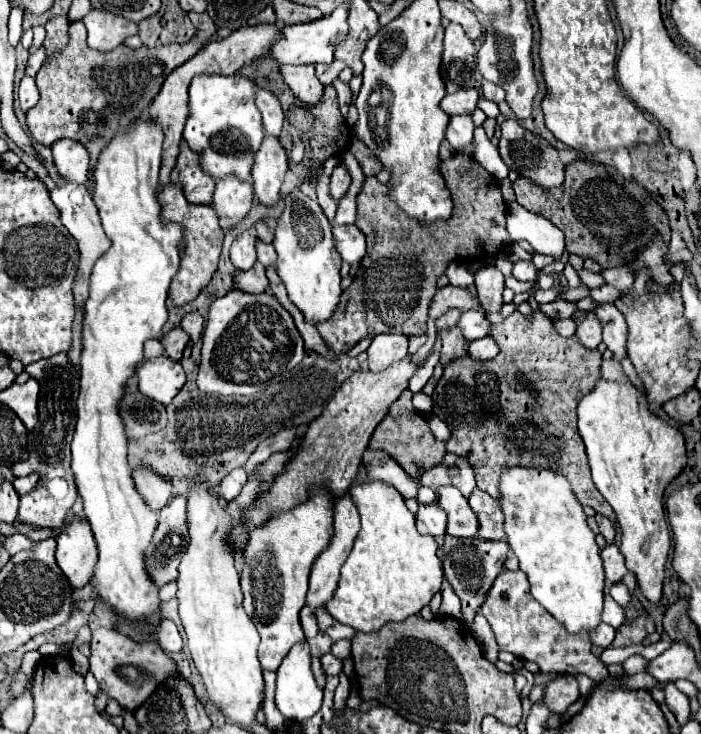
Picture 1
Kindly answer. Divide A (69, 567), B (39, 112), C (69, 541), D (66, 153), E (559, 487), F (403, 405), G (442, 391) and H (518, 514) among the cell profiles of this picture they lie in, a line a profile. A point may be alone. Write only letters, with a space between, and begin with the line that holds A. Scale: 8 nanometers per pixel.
A C
B
D
E H
F
G

